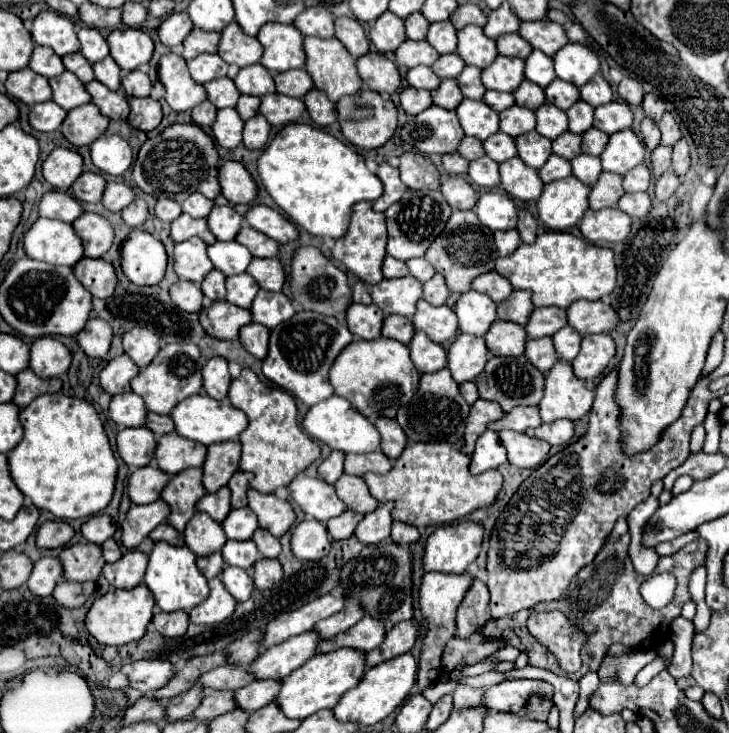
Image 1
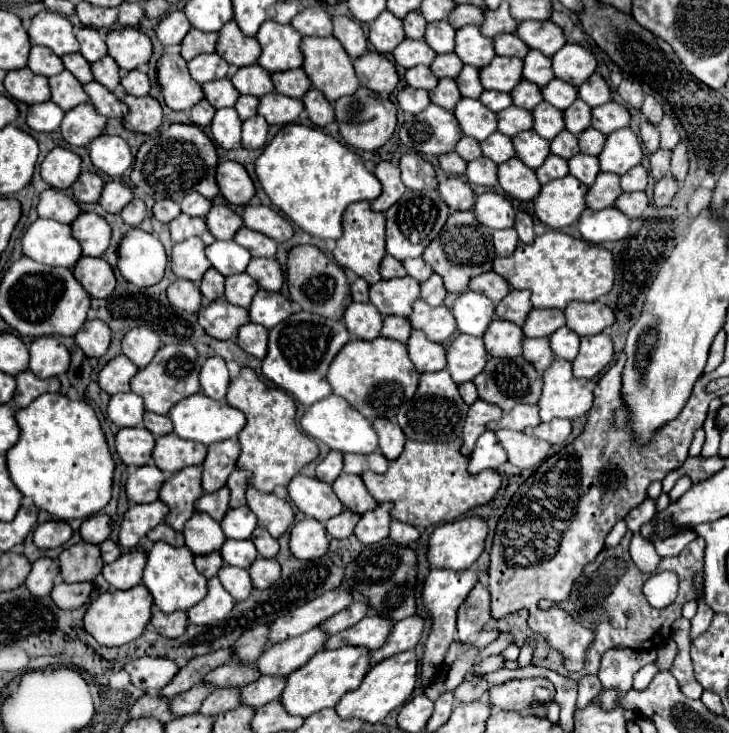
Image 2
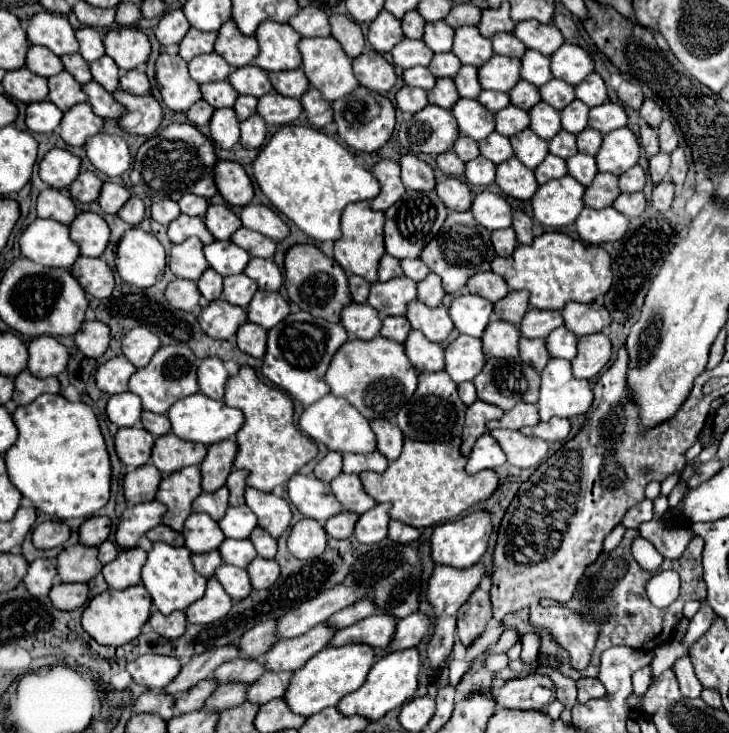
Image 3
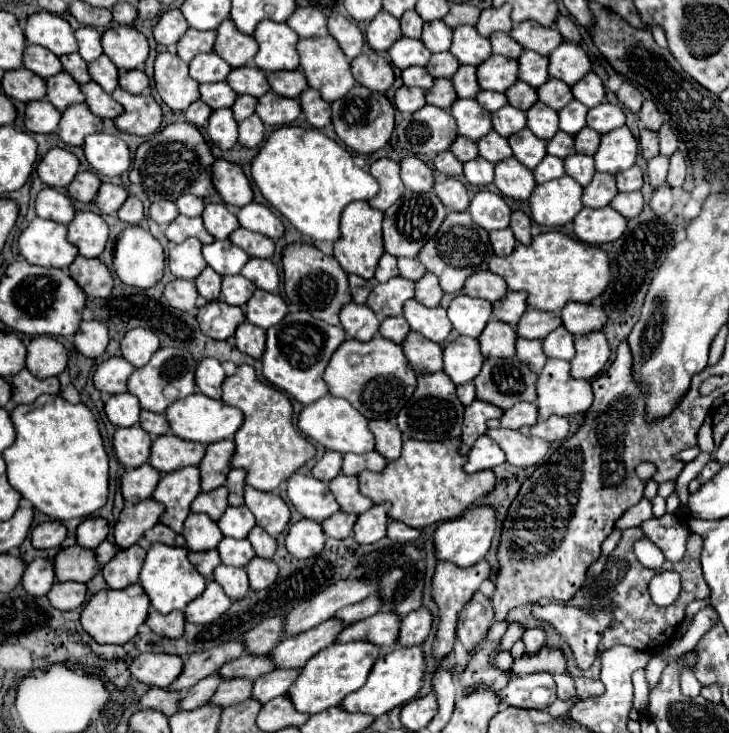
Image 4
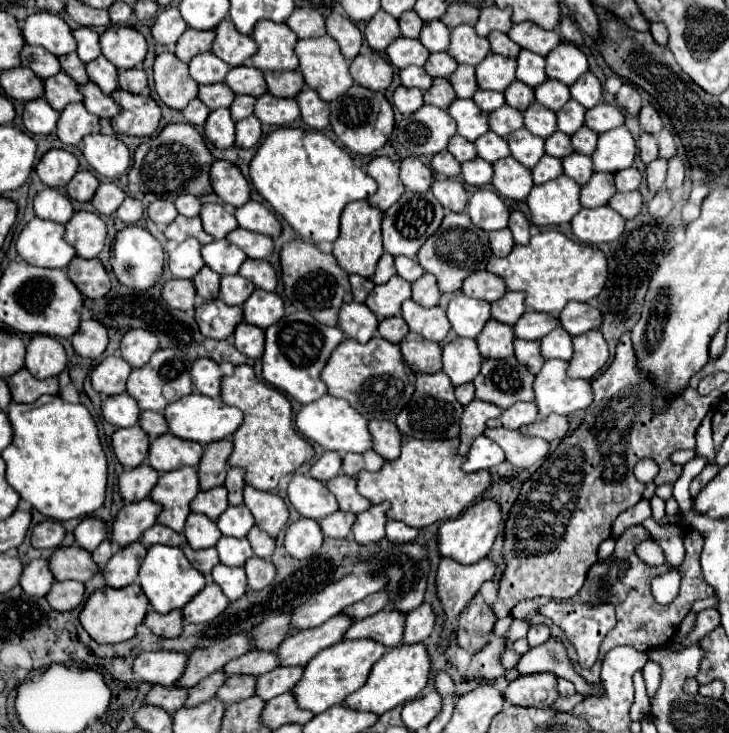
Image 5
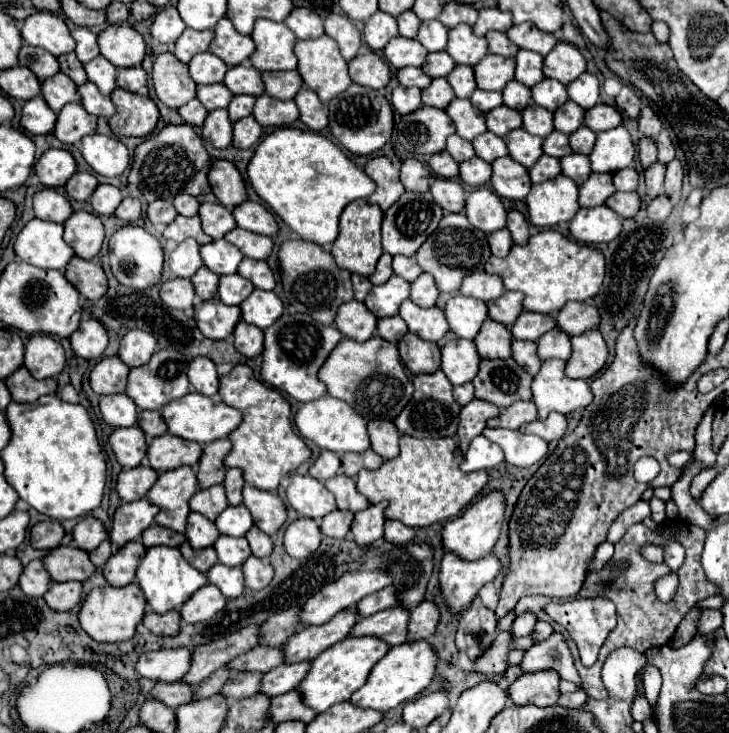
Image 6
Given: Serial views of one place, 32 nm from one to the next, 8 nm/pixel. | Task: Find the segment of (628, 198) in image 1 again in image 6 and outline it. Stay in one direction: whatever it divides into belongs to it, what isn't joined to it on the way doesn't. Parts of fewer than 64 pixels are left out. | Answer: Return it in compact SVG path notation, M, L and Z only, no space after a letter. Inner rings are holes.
M616 192L606 200L606 206L610 206L614 212L618 212L622 218L634 218L640 210L640 196L638 192Z

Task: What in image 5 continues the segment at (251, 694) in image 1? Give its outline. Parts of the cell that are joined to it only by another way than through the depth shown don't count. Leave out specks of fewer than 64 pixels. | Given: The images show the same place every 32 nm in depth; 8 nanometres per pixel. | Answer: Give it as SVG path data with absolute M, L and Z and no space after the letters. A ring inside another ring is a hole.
M274 668L272 672L260 676L256 680L256 696L268 702L270 698L276 698L284 692L292 690L292 684L300 680L300 672L304 668Z

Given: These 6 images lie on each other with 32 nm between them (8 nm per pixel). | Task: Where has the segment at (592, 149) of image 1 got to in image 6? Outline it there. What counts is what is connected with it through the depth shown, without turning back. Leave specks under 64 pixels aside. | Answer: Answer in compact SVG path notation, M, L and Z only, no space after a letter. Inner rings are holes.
M580 126L574 134L570 134L570 146L578 154L590 154L596 142L596 132L586 126Z

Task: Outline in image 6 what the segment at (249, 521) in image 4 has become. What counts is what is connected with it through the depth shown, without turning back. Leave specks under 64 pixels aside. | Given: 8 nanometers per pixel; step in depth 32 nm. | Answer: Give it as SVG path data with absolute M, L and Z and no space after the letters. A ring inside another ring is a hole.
M240 504L240 506L228 506L216 518L218 530L222 534L226 534L226 536L244 536L252 528L252 524L254 524L252 514L248 512L248 508L244 504Z

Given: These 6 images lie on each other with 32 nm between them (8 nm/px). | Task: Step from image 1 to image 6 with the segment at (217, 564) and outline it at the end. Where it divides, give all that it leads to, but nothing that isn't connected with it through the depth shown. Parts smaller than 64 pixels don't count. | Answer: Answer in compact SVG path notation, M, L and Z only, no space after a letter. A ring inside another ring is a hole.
M186 542L186 544L180 546L180 550L182 550L184 558L186 558L196 570L200 570L202 574L206 574L206 572L218 562L218 556L216 556L216 550L214 550L214 548L194 550L194 548L190 548L190 544Z

